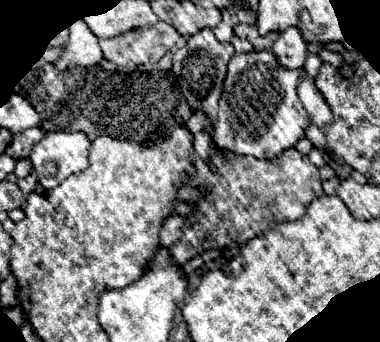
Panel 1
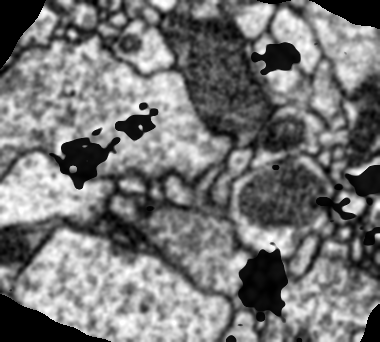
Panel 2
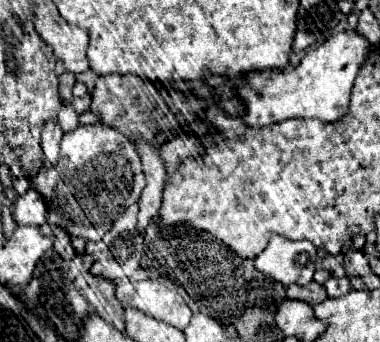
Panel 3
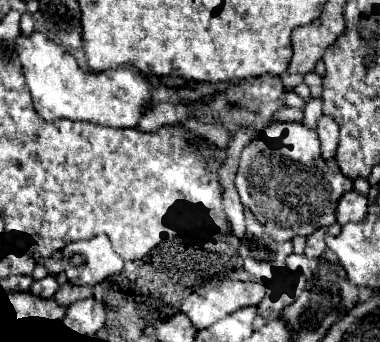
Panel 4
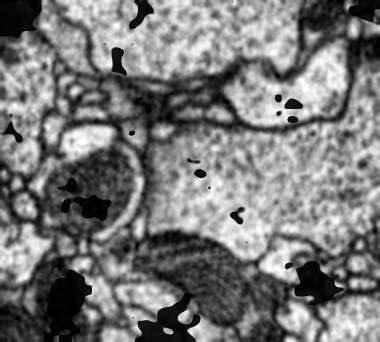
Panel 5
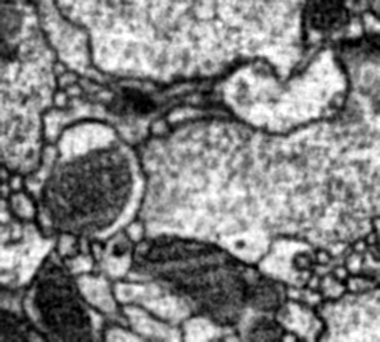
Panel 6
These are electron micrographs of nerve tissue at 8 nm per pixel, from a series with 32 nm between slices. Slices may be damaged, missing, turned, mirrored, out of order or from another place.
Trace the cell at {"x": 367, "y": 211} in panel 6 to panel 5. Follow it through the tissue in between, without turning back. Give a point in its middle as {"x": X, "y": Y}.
{"x": 325, "y": 182}

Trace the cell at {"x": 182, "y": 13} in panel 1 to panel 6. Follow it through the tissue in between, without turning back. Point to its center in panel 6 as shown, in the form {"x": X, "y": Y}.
{"x": 97, "y": 290}

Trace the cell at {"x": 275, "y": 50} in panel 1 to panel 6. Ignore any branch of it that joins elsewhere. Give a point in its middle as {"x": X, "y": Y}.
{"x": 24, "y": 208}

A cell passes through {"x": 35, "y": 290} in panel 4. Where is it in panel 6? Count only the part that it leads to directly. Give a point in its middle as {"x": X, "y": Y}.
{"x": 333, "y": 290}

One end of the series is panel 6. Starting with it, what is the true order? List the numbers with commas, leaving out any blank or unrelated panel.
6, 5, 4, 3, 2, 1

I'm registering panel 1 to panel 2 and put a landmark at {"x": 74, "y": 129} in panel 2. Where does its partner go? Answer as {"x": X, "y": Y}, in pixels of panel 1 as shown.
{"x": 100, "y": 255}

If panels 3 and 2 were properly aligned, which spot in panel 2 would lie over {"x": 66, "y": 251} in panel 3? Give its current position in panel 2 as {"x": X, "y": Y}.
{"x": 337, "y": 156}

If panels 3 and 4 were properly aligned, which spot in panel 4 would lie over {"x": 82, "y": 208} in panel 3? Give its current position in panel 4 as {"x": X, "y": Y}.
{"x": 297, "y": 208}

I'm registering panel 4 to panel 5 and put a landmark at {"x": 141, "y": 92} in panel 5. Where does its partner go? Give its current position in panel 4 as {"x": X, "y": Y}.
{"x": 238, "y": 92}

